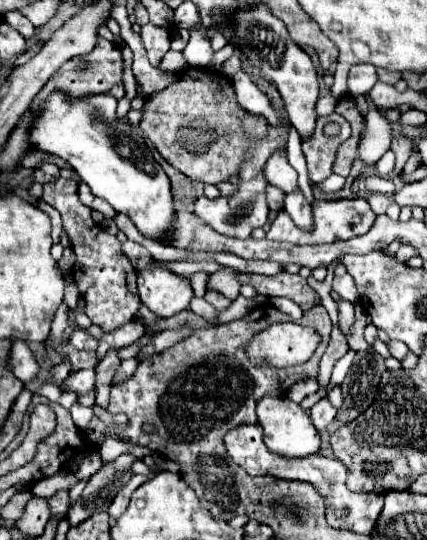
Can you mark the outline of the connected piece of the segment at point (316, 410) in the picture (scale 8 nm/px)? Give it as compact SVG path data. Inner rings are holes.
M328 398L318 400L318 402L310 408L310 420L312 420L312 424L314 424L314 428L316 428L318 432L324 432L326 426L334 420L334 416L336 416L336 408L330 404Z

